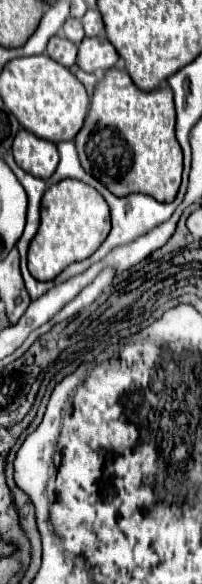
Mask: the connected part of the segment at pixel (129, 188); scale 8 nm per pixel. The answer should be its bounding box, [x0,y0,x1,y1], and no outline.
[75,68,183,204]

